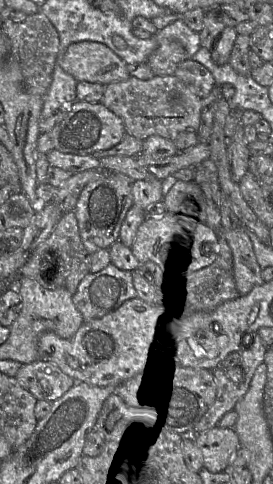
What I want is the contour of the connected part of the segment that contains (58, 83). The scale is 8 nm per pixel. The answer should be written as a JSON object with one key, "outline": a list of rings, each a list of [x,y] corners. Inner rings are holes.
{"outline":[[[56,63],[54,67],[52,82],[44,97],[44,105],[41,112],[42,118],[51,117],[60,109],[68,108],[76,98],[77,80],[65,72]]]}

